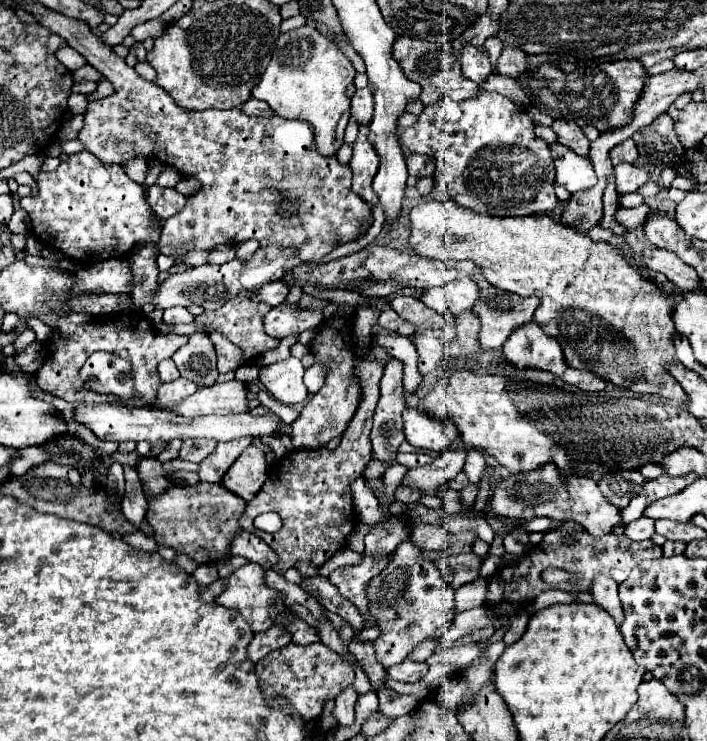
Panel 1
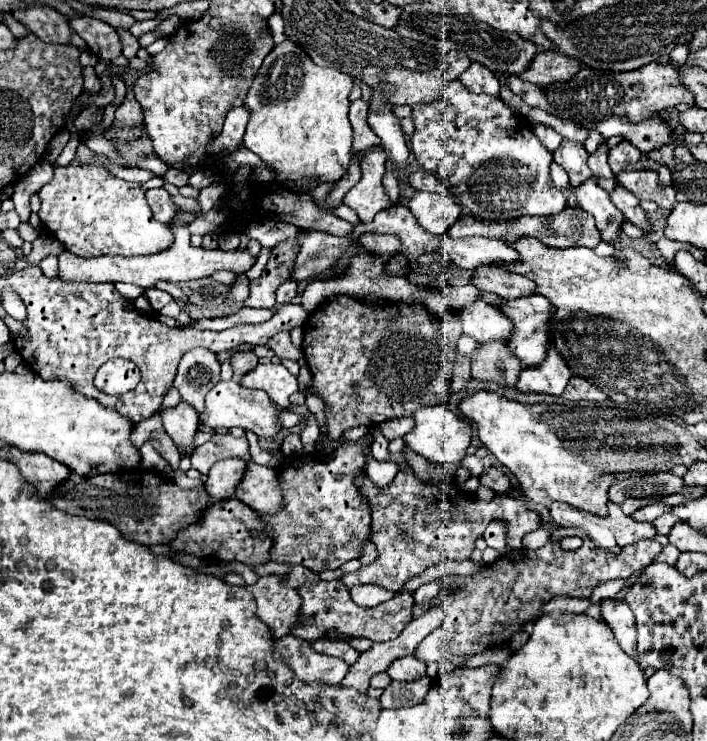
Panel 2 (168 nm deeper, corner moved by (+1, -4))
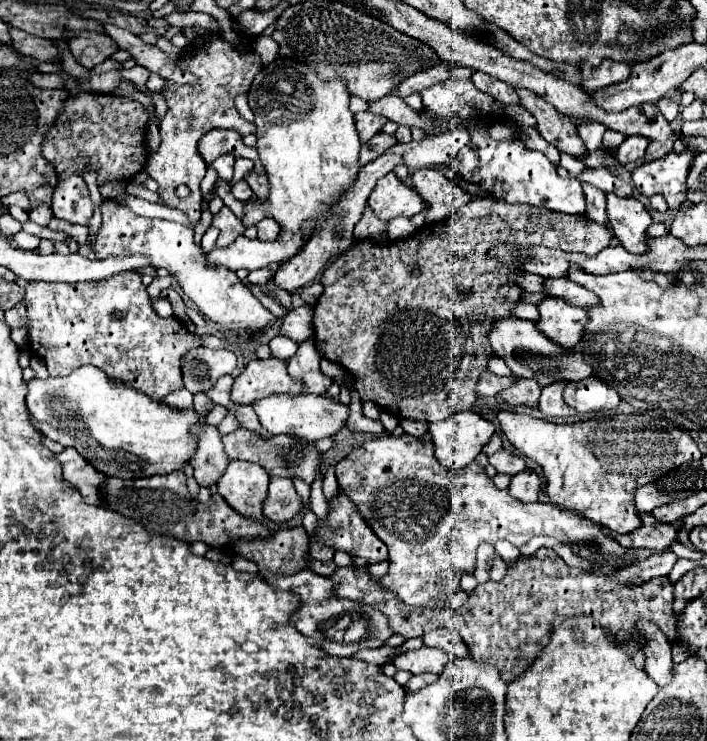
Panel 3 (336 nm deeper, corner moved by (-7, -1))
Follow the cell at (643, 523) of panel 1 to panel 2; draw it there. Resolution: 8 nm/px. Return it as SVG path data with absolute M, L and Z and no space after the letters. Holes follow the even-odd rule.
M663 514L663 516L659 516L659 518L653 522L653 526L657 526L657 528L655 528L655 530L657 530L657 534L667 534L675 522L677 522L677 518L675 518L675 516Z

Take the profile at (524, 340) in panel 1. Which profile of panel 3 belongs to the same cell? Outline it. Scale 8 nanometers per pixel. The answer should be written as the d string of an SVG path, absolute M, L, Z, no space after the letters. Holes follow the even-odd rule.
M557 381L541 389L539 411L545 417L569 417L569 407L563 401L563 387L565 381Z

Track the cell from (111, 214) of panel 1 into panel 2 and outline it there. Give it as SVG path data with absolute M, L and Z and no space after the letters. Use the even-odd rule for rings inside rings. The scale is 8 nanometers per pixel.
M81 164L55 168L55 176L39 190L39 218L49 234L59 240L65 250L83 258L95 256L143 256L157 254L173 244L169 226L157 222L139 182L127 182L113 176L103 166Z

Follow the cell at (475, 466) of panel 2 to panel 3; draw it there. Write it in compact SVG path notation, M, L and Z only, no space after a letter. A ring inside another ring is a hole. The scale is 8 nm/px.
M501 449L495 455L491 455L489 463L497 469L497 473L507 473L507 475L515 475L517 471L521 473L521 471L529 469L529 463L523 457L515 455L513 451L507 451L507 449Z

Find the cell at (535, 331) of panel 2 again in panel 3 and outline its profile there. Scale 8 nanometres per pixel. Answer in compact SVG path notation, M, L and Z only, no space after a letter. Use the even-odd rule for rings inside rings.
M547 297L545 301L539 303L539 311L541 311L541 319L537 327L551 341L559 343L565 349L571 349L583 339L589 323L587 309L571 307L559 297Z

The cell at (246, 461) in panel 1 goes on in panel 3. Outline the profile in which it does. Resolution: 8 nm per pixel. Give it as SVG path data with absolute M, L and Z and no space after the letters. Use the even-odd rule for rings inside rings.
M273 477L269 483L269 495L263 505L263 513L273 523L287 523L303 511L303 499L297 495L291 479Z

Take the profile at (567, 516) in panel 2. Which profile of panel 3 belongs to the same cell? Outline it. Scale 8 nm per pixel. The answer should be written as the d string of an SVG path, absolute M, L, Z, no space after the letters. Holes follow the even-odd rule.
M641 515L641 519L645 521L645 525L641 529L635 529L635 533L627 533L627 535L613 535L609 533L609 529L603 527L605 535L615 537L621 545L625 547L635 547L635 549L649 549L655 553L663 553L671 549L673 541L679 541L679 529L681 523L659 523L651 517Z

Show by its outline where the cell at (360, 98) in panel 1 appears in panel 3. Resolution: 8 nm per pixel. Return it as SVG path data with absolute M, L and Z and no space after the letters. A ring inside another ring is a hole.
M361 111L355 115L355 127L357 127L357 133L359 133L359 139L361 143L369 141L373 135L377 135L381 131L381 127L385 125L385 117L379 117L379 115L373 115L369 111Z

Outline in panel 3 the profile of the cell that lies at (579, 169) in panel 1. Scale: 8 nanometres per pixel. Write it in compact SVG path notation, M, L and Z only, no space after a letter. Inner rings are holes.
M607 195L607 213L613 221L613 233L621 241L621 245L637 255L649 251L647 247L647 229L653 223L649 211L639 199L633 197L617 197Z

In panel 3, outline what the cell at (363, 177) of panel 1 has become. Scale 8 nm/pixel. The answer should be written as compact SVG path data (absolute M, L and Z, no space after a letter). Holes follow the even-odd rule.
M389 173L377 181L369 197L369 207L381 221L389 221L395 217L413 217L421 213L427 203L411 187L401 183L395 173Z

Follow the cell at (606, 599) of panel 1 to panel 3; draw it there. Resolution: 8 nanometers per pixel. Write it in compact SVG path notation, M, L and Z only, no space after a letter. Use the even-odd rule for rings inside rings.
M641 619L639 625L637 625L637 629L647 637L647 645L645 645L645 649L643 649L643 653L645 653L645 657L647 657L647 661L645 661L645 673L647 673L659 687L663 687L663 685L667 685L667 683L673 679L671 643L665 639L665 635L661 633L661 629L657 629L657 625L653 625L653 623L647 621L647 619Z

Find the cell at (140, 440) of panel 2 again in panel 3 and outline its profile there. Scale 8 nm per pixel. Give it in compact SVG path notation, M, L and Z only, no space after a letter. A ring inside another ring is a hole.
M179 389L175 393L169 393L165 397L165 403L171 407L177 407L177 409L187 409L193 405L193 393L189 393L187 389Z

